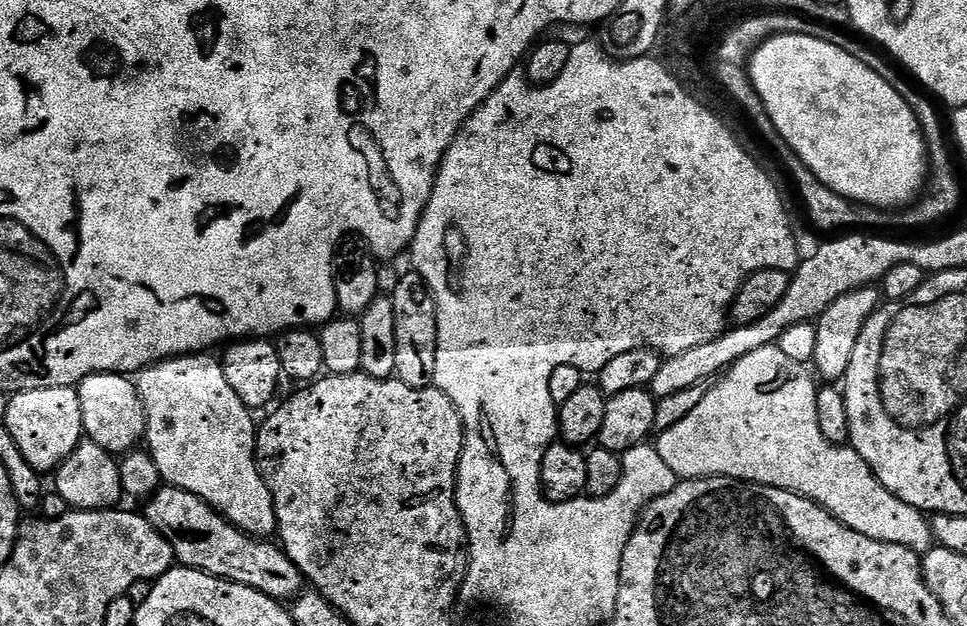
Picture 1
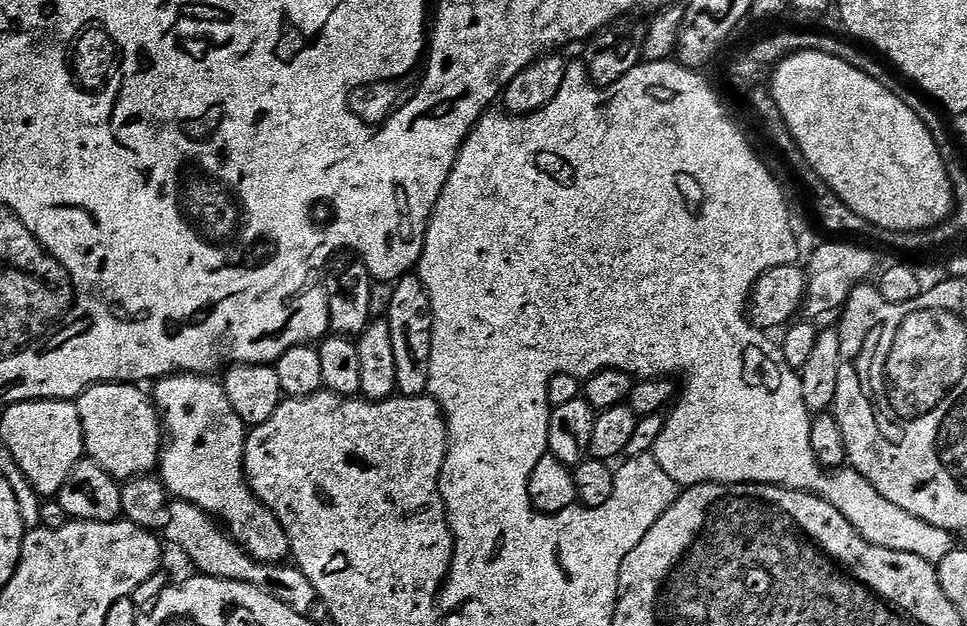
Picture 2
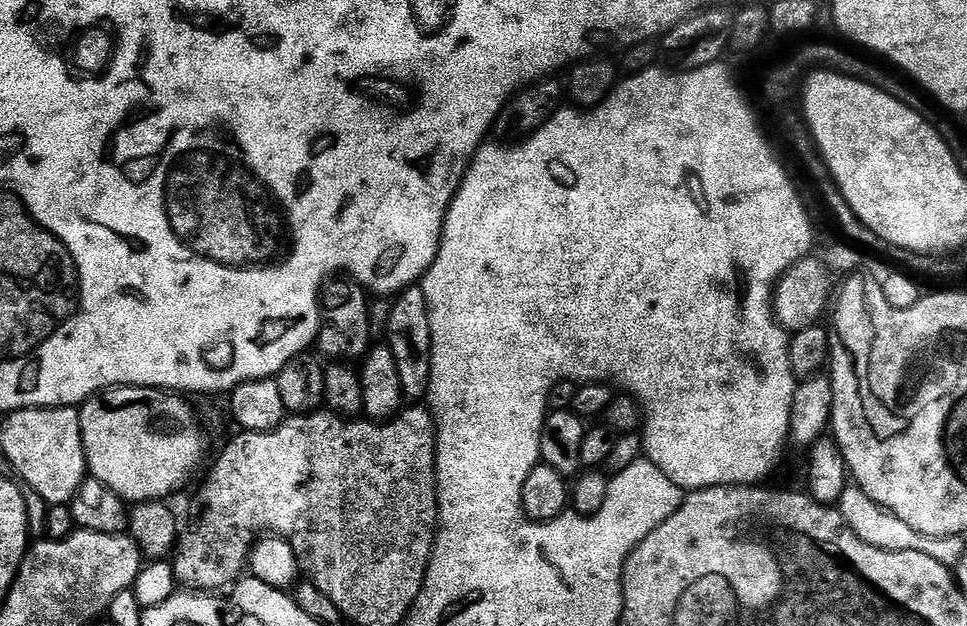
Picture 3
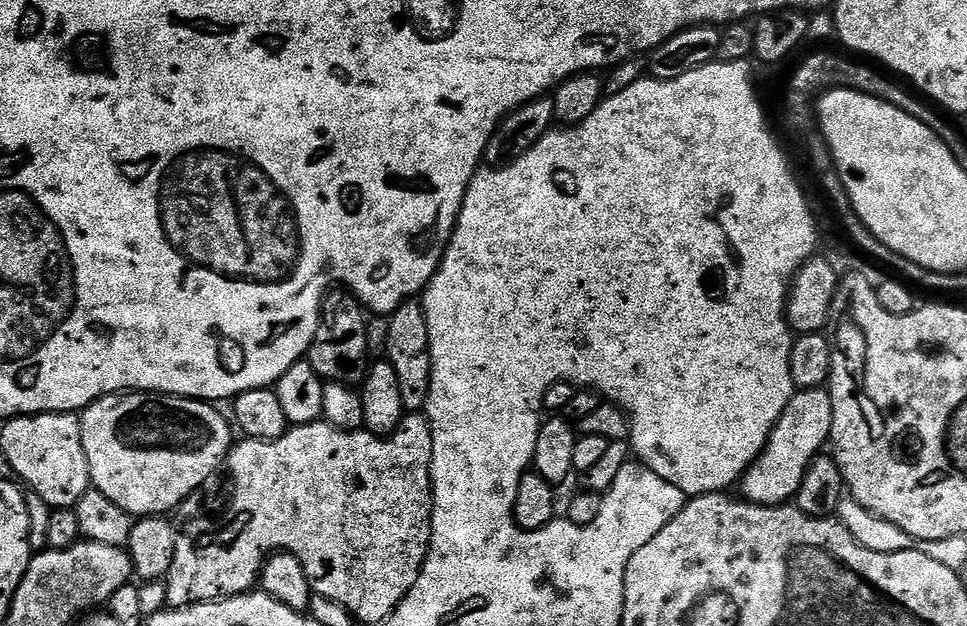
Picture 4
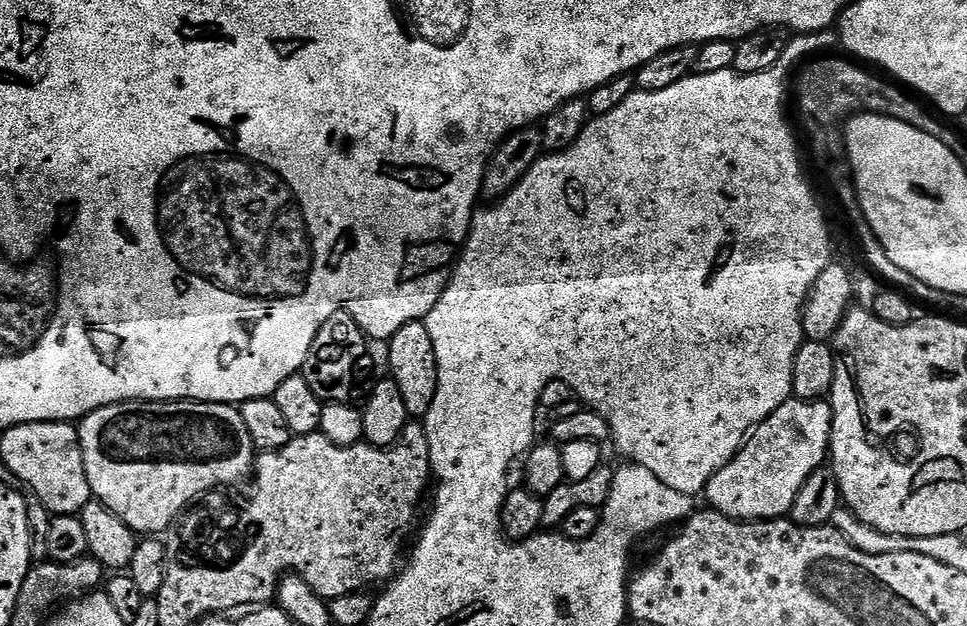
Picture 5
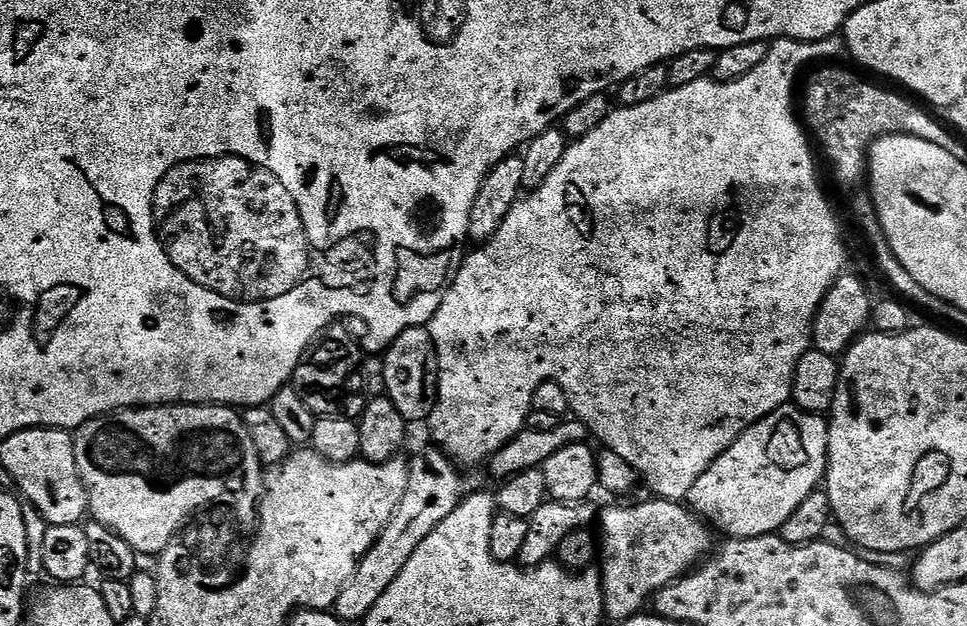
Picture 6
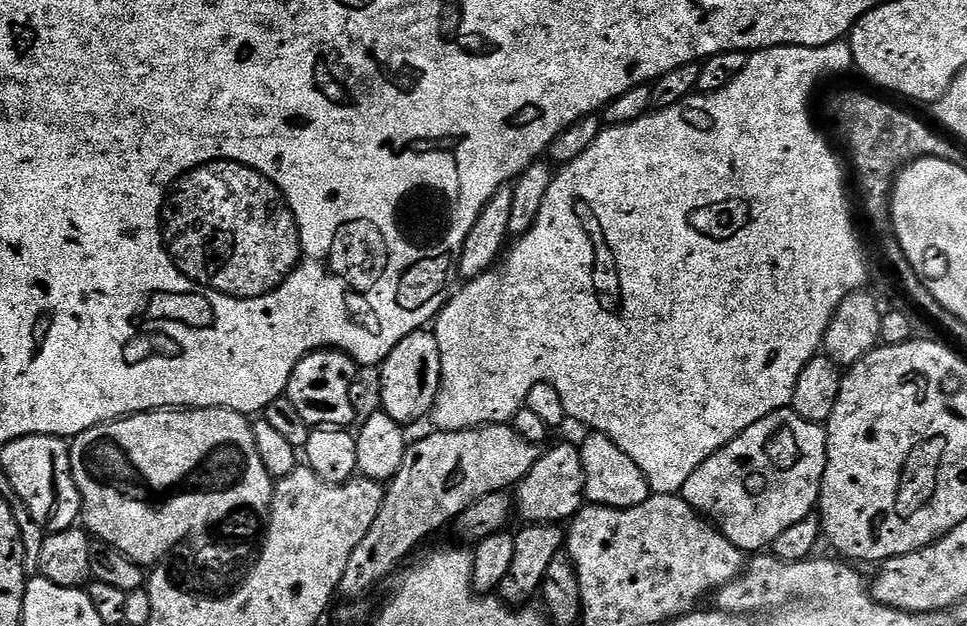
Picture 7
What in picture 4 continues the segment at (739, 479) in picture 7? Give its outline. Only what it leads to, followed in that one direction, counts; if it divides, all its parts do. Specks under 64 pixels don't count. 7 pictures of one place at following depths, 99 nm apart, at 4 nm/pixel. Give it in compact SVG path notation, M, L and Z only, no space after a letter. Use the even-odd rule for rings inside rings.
M827 387L805 388L797 391L786 406L782 418L774 426L774 430L768 439L768 445L760 451L760 456L752 463L747 472L739 481L743 499L750 504L787 504L796 495L796 491L802 486L802 478L808 473L808 467L812 461L821 455L823 444L829 443L834 422L834 406L832 405L832 393Z

